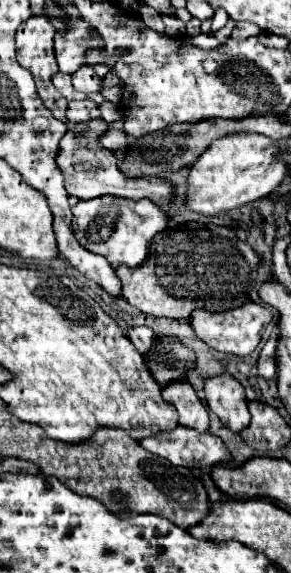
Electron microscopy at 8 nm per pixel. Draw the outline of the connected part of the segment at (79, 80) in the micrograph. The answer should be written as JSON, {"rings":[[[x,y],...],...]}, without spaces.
{"rings":[[[82,65],[72,75],[72,83],[74,83],[74,89],[82,91],[82,93],[98,93],[100,87],[102,87],[100,77],[96,79],[96,73],[94,73],[94,69],[90,65]]]}

